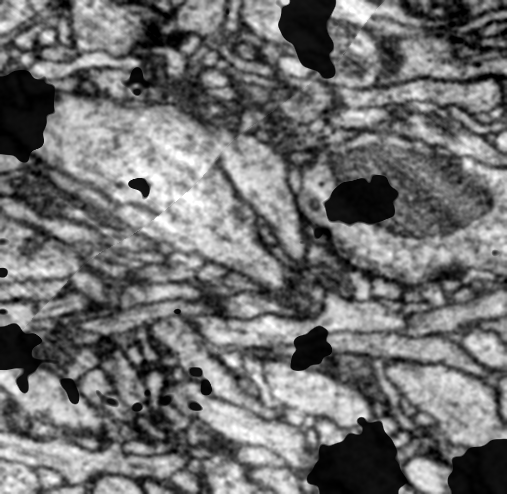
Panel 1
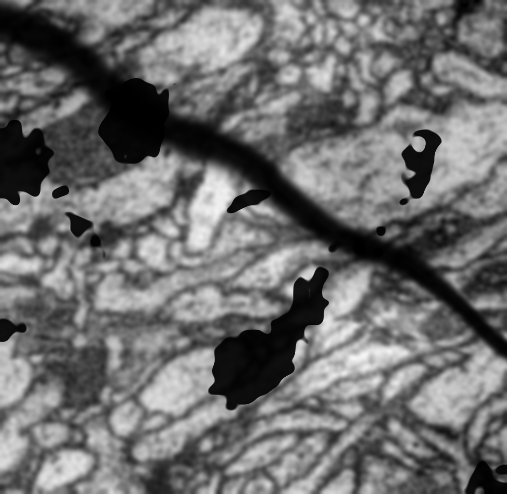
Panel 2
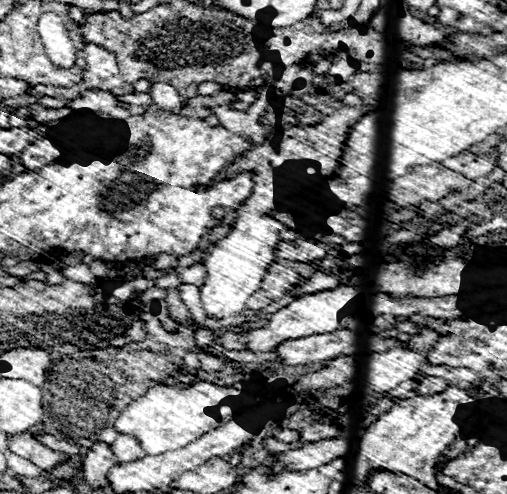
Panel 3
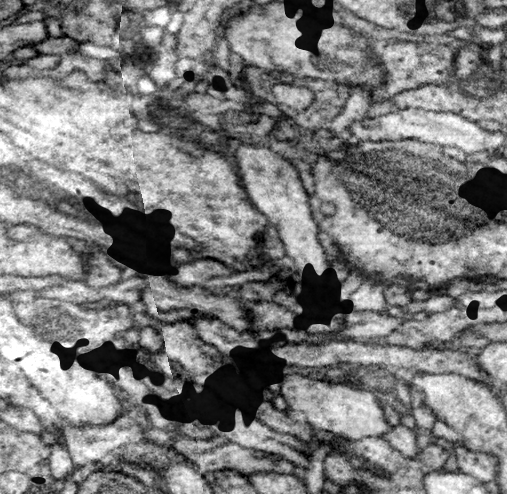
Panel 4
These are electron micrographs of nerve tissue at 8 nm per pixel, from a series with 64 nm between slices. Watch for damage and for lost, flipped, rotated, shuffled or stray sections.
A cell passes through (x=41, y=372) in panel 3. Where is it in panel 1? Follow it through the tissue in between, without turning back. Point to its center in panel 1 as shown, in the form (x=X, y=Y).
(x=485, y=347)

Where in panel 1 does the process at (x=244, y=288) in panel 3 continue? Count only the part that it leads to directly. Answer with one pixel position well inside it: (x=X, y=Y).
(x=259, y=175)

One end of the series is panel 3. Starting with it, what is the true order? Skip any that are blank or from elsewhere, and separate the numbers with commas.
3, 2, 4, 1

